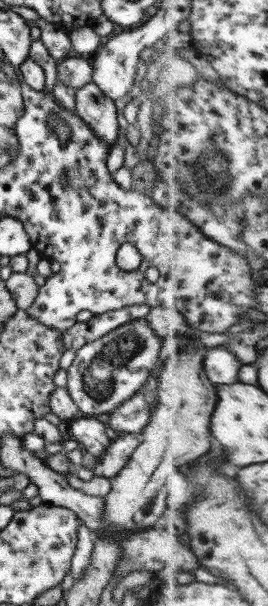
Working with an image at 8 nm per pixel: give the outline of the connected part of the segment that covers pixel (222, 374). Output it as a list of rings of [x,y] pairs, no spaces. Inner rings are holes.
[[[221,346],[209,349],[205,356],[206,373],[216,385],[239,382],[243,365],[235,352]]]

